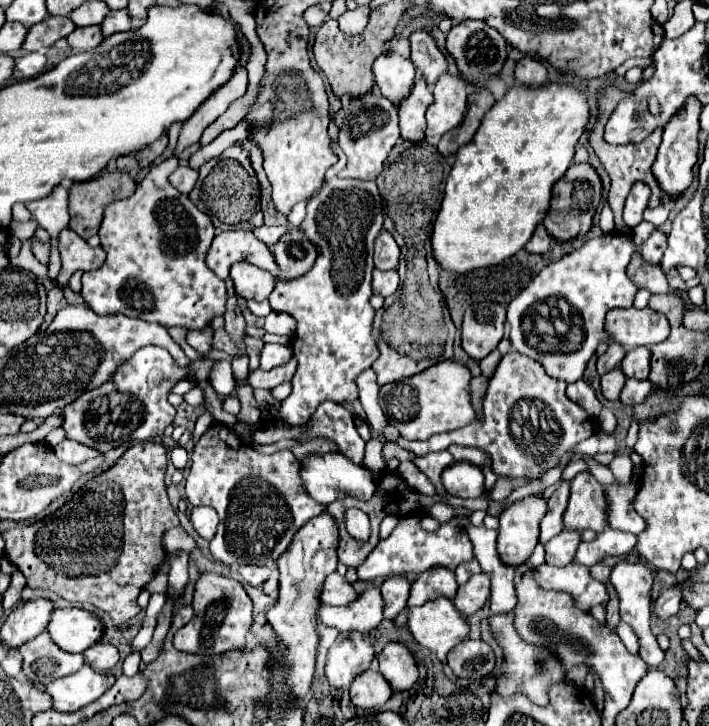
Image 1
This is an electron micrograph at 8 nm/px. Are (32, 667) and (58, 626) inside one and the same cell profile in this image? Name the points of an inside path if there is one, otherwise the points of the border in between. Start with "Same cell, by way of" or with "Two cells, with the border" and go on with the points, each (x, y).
Two cells, with the border (47, 631), (49, 637), (52, 638), (52, 640), (54, 641), (54, 644), (56, 644), (56, 646), (59, 646), (62, 650), (71, 653), (82, 653)

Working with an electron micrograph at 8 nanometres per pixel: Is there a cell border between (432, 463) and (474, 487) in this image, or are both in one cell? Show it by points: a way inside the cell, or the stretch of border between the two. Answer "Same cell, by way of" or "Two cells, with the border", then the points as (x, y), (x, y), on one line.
Two cells, with the border (449, 495), (448, 491), (444, 488), (441, 475), (444, 468), (450, 466), (455, 461)

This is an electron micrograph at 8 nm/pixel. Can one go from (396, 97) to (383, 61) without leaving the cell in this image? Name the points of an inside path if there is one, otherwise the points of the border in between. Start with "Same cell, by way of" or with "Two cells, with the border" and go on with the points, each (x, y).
Same cell, by way of (394, 79)

